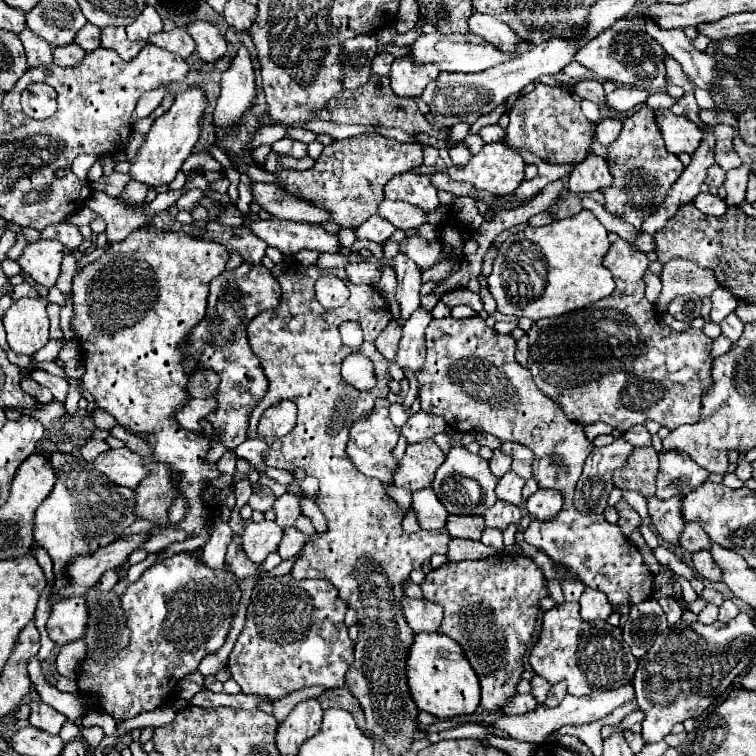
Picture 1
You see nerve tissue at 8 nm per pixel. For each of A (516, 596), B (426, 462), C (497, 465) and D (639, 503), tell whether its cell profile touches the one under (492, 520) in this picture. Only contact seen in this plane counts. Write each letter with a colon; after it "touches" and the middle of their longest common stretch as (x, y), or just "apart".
A: apart
B: apart
C: apart
D: apart

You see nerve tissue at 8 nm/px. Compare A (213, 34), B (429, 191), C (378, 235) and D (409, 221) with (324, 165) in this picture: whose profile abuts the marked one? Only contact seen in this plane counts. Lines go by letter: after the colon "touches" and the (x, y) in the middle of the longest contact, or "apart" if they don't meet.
A: apart
B: touches (393, 177)
C: touches (366, 220)
D: touches (378, 205)

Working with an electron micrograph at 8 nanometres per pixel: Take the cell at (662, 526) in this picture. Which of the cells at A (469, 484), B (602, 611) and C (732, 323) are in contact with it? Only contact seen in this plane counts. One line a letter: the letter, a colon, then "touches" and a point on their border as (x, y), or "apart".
A: apart
B: apart
C: apart

